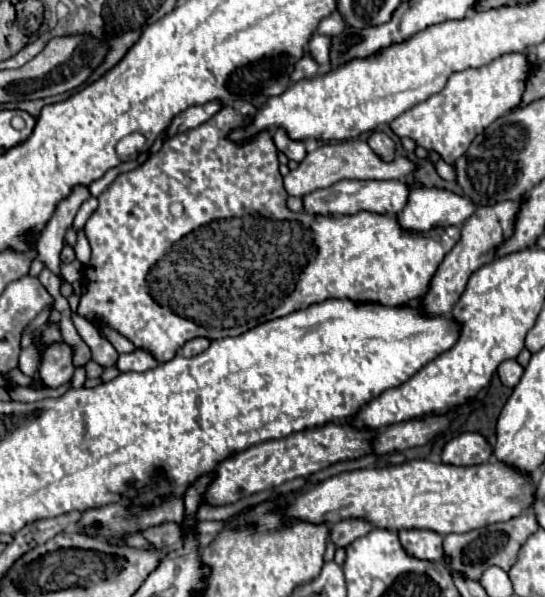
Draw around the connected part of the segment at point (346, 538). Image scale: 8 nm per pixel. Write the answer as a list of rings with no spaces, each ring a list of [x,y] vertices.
[[[342,520],[334,526],[330,526],[328,538],[334,542],[336,548],[346,548],[356,538],[366,536],[370,530],[372,530],[372,526],[366,520]]]

